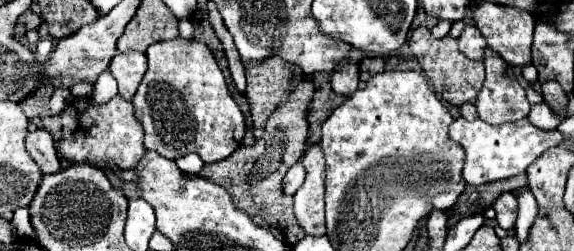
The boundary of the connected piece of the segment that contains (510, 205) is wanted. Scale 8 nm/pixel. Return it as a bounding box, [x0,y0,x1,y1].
[493,192,517,230]

